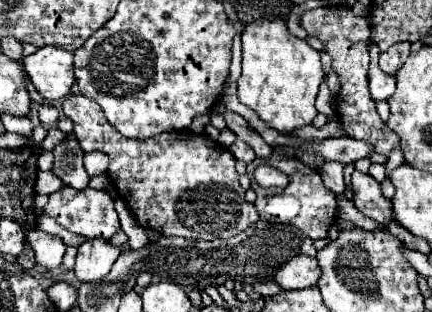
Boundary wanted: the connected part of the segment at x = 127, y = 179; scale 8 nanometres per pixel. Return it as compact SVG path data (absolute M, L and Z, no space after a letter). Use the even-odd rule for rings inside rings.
M79 93L69 95L61 109L75 125L81 149L85 153L103 151L109 157L107 175L141 227L165 237L227 239L259 221L255 205L245 201L233 153L211 137L169 131L153 139L129 139L113 129L93 99Z

